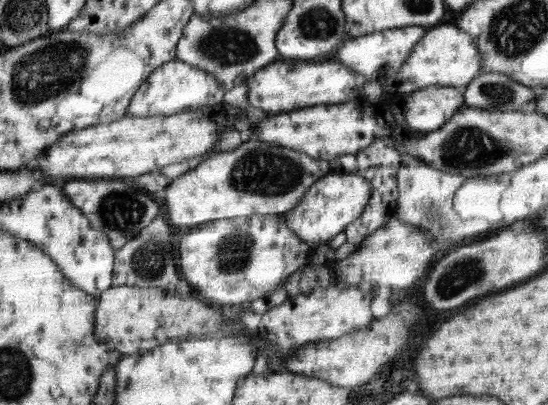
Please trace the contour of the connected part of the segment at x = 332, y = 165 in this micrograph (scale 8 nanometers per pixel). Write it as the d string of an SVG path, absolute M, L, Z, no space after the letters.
M382 135L382 137L374 140L368 148L361 149L356 154L338 156L328 161L327 170L330 173L361 175L370 181L374 189L370 202L366 205L365 212L346 229L347 242L362 243L366 237L383 227L392 217L395 217L398 210L399 197L397 173L401 166L401 156L401 153L395 148L392 137L390 135Z

